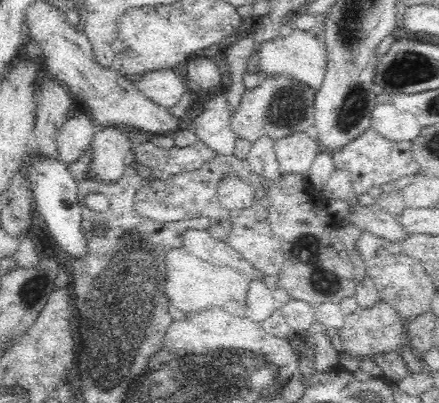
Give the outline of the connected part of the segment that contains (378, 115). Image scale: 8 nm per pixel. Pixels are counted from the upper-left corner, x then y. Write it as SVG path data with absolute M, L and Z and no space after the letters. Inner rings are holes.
M384 103L384 107L374 107L371 115L371 127L385 139L398 143L400 141L414 141L420 135L420 124L415 115L398 113L394 105ZM390 107L390 109L384 109Z

